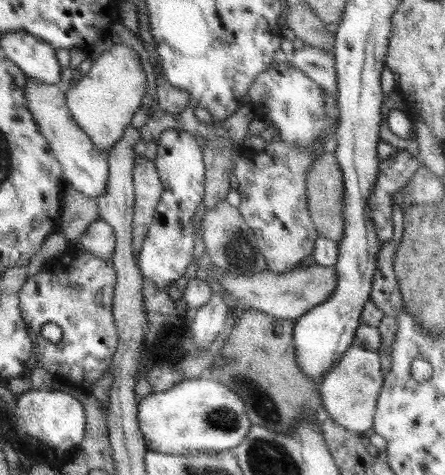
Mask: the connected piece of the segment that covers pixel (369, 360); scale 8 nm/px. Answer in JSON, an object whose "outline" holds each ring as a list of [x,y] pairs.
{"outline":[[[354,341],[342,353],[338,362],[322,374],[319,388],[323,416],[332,418],[334,422],[358,434],[370,429],[374,425],[377,401],[384,378],[380,366],[379,352],[366,349],[362,344],[357,344]]]}

